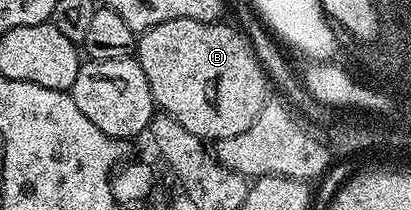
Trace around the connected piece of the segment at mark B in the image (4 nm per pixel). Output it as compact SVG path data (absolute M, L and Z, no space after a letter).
M174 19L149 28L142 32L137 39L137 58L141 69L145 69L145 81L149 81L149 89L155 98L156 108L164 115L172 115L177 121L177 125L185 125L185 129L189 129L189 133L193 133L198 139L204 141L218 141L229 137L237 137L237 133L245 133L245 129L249 129L249 125L253 125L257 113L261 113L264 103L268 102L269 99L269 95L267 95L267 87L269 88L267 72L264 71L263 64L260 63L254 46L249 42L246 34L242 35L237 28L230 27L229 24L223 22L206 23L205 21L193 21L192 19Z

